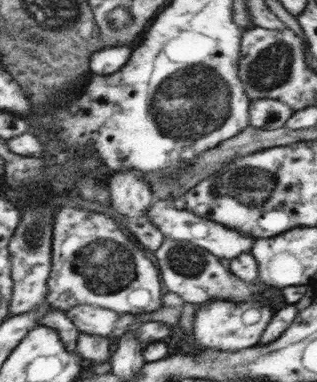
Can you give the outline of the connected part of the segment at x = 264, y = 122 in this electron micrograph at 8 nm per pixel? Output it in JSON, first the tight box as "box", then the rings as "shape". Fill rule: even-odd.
{"box":[250,99,293,130],"shape":[[[278,99],[251,101],[250,124],[262,130],[274,130],[283,126],[293,110]]]}

